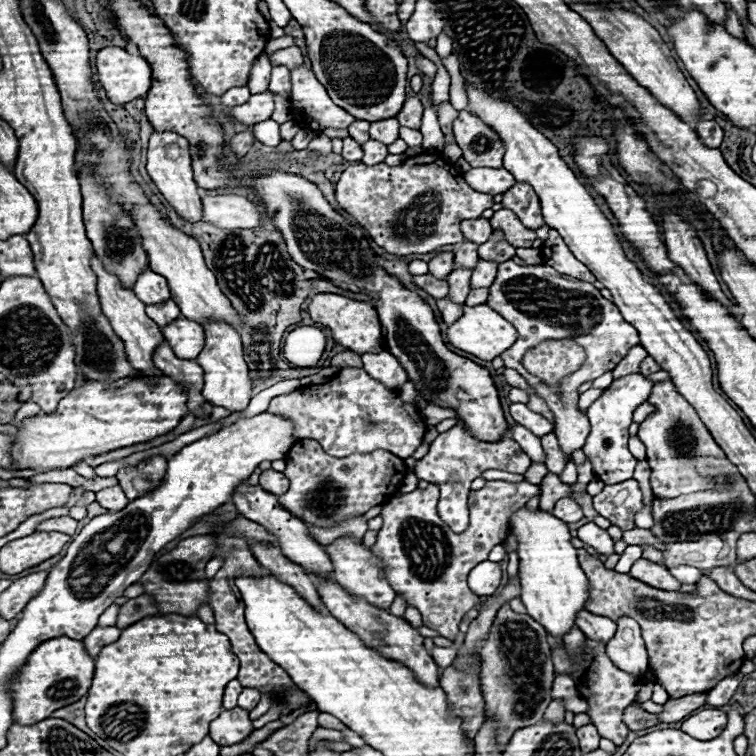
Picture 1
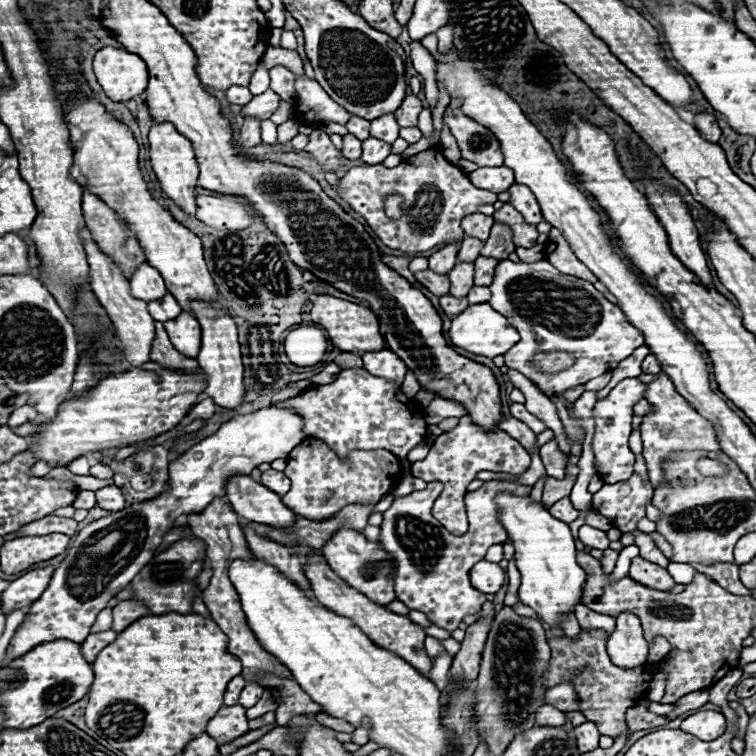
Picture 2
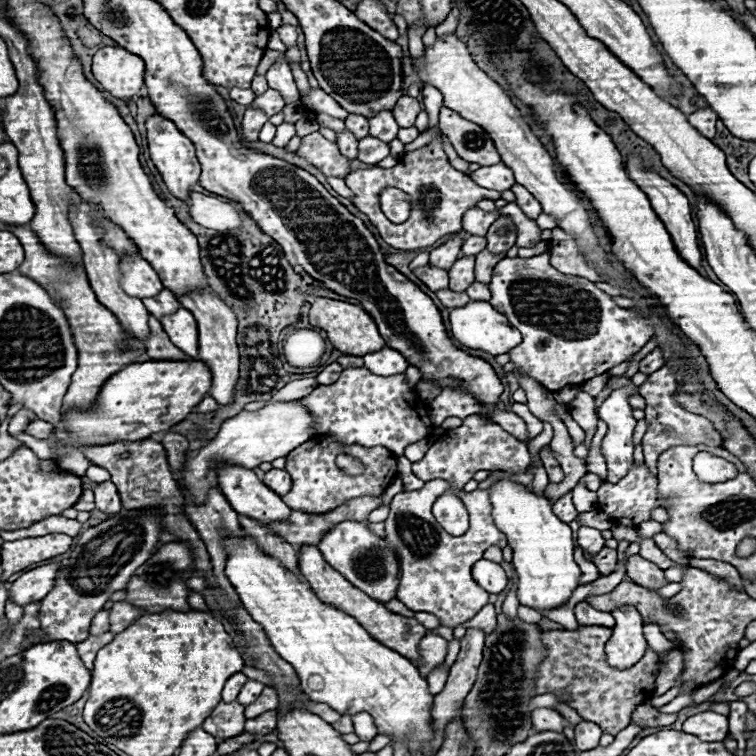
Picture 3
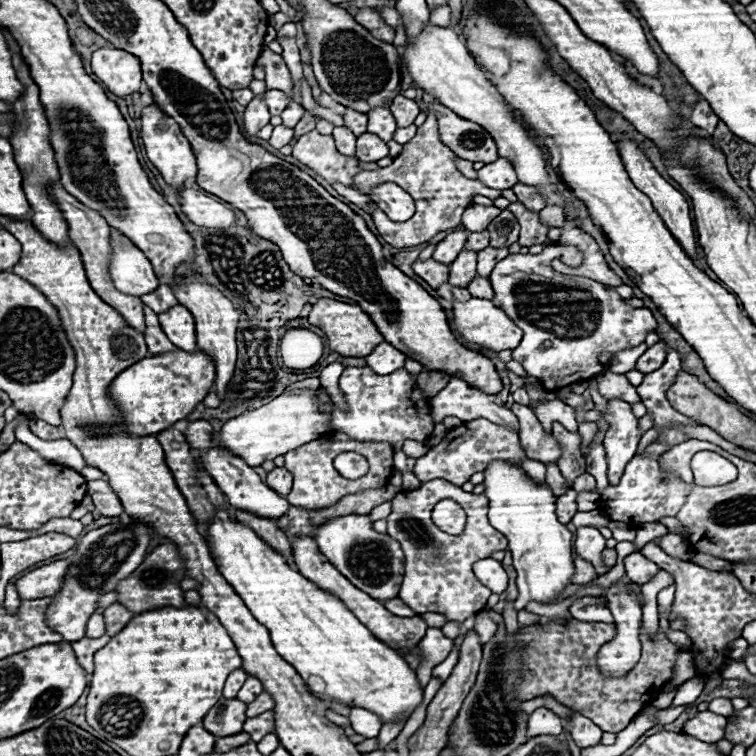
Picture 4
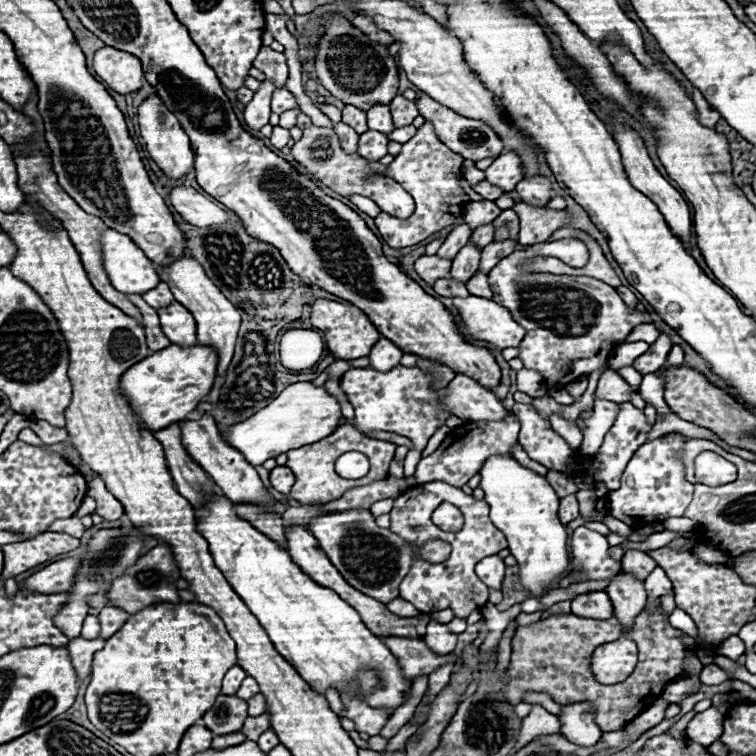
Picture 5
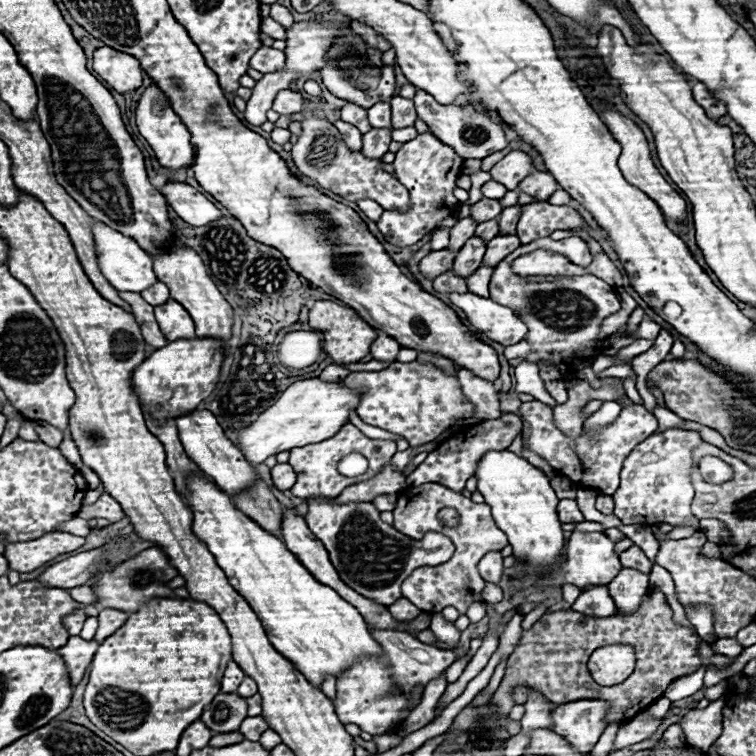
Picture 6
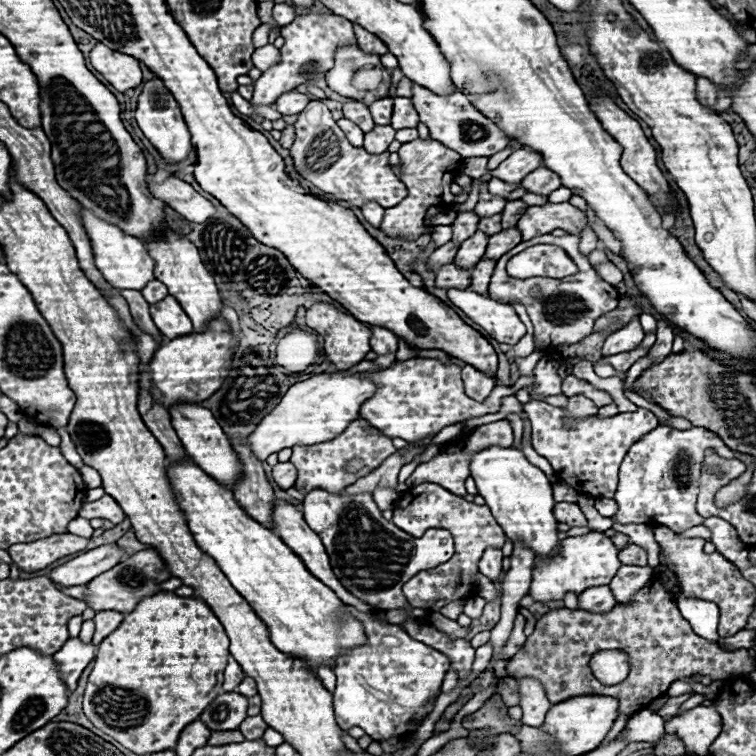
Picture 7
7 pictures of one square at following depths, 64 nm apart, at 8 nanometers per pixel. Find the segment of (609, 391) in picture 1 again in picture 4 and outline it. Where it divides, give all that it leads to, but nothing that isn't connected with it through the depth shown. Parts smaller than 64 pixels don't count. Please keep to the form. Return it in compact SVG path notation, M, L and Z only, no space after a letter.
M620 398L608 400L604 418L608 422L608 432L604 436L608 480L610 484L616 484L620 482L626 464L634 458L636 446L640 442L638 418L632 414L632 406Z

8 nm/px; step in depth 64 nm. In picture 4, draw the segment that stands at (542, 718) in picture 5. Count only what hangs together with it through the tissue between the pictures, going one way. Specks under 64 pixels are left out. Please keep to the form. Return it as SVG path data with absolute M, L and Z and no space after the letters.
M538 708L528 718L528 738L536 734L562 734L562 718L548 708Z

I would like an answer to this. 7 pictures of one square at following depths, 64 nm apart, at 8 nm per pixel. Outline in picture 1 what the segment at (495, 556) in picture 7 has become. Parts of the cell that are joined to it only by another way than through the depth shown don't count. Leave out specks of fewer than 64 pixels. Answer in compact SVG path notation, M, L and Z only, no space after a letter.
M480 562L468 576L468 586L478 596L490 596L496 592L502 580L502 570L496 562Z

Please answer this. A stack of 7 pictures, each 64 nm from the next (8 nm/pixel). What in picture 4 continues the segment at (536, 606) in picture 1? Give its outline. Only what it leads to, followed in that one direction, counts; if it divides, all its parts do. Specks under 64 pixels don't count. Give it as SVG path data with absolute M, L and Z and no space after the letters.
M492 462L492 466L488 466L486 474L486 496L490 500L490 522L492 526L502 532L508 538L508 548L514 556L514 568L518 572L516 584L520 588L520 594L514 602L516 610L522 610L528 602L542 602L542 604L552 604L556 602L556 598L566 590L566 586L570 586L570 578L576 572L574 562L572 562L572 532L558 522L554 510L556 510L556 498L552 494L552 490L546 484L536 484L522 468L516 470L516 466L504 466L504 462Z

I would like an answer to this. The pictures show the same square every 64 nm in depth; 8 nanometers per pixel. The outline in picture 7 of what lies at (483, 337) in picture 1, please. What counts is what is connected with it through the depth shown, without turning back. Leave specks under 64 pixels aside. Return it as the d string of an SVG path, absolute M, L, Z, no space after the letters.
M454 288L448 290L448 298L474 324L484 328L488 336L492 336L496 342L514 346L526 334L526 326L520 322L518 314L510 304L496 302L472 290L454 290Z

